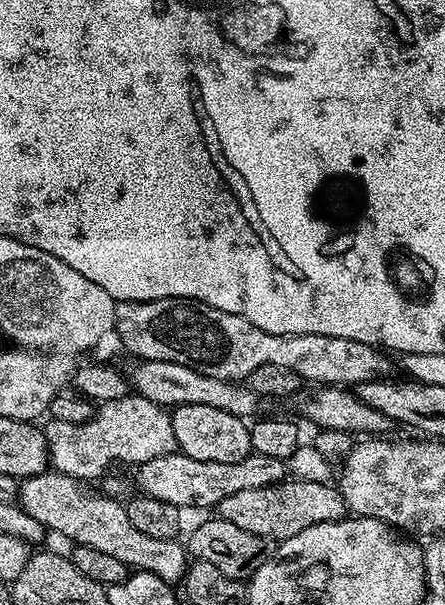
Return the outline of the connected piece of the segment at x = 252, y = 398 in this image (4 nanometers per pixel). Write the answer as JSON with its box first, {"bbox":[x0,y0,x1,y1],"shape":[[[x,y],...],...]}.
{"bbox":[129,359,261,420],"shape":[[[140,359],[134,365],[136,367],[129,371],[130,386],[136,394],[153,401],[159,407],[174,409],[181,405],[213,405],[213,409],[225,409],[225,413],[233,413],[238,419],[246,420],[247,415],[256,414],[254,411],[261,404],[261,397],[242,382],[205,377],[205,373],[189,369],[189,365],[177,365],[177,361]]]}

